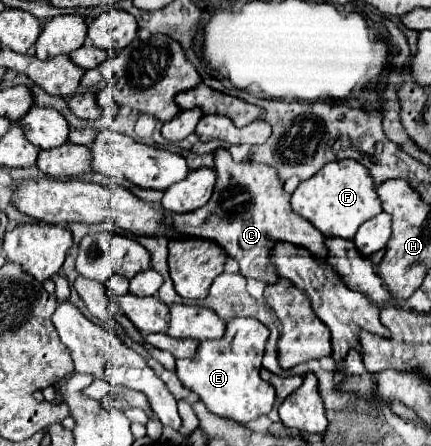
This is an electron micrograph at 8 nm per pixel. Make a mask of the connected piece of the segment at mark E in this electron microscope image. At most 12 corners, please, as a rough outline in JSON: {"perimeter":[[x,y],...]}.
{"perimeter":[[233,318],[177,360],[213,414],[247,424],[275,390],[259,376],[269,330]]}

